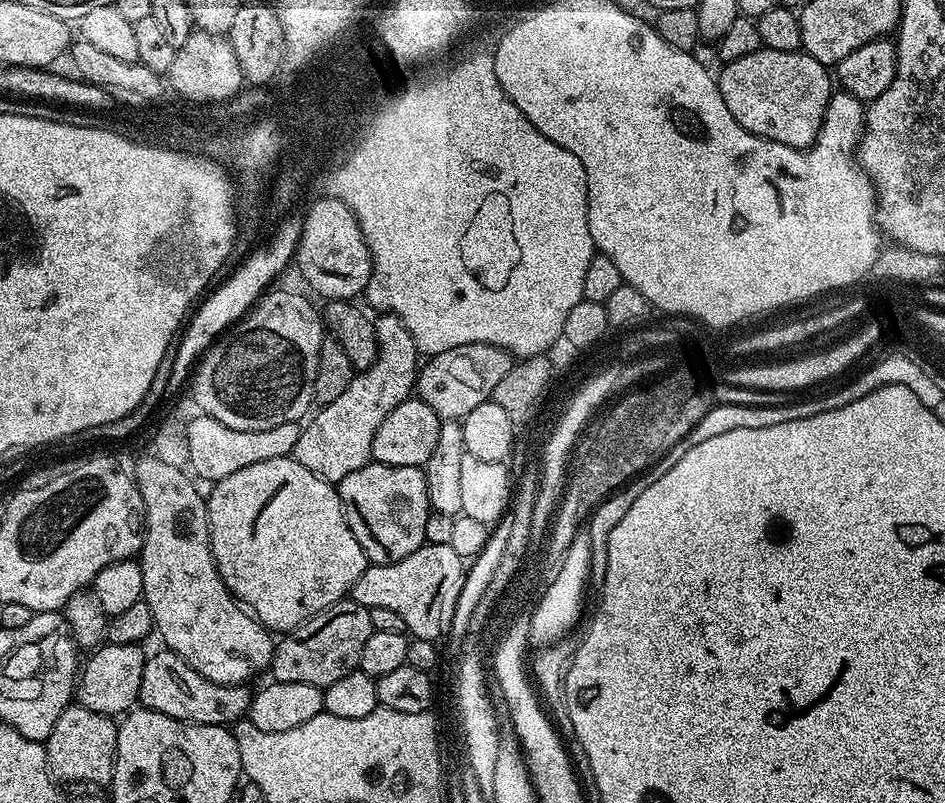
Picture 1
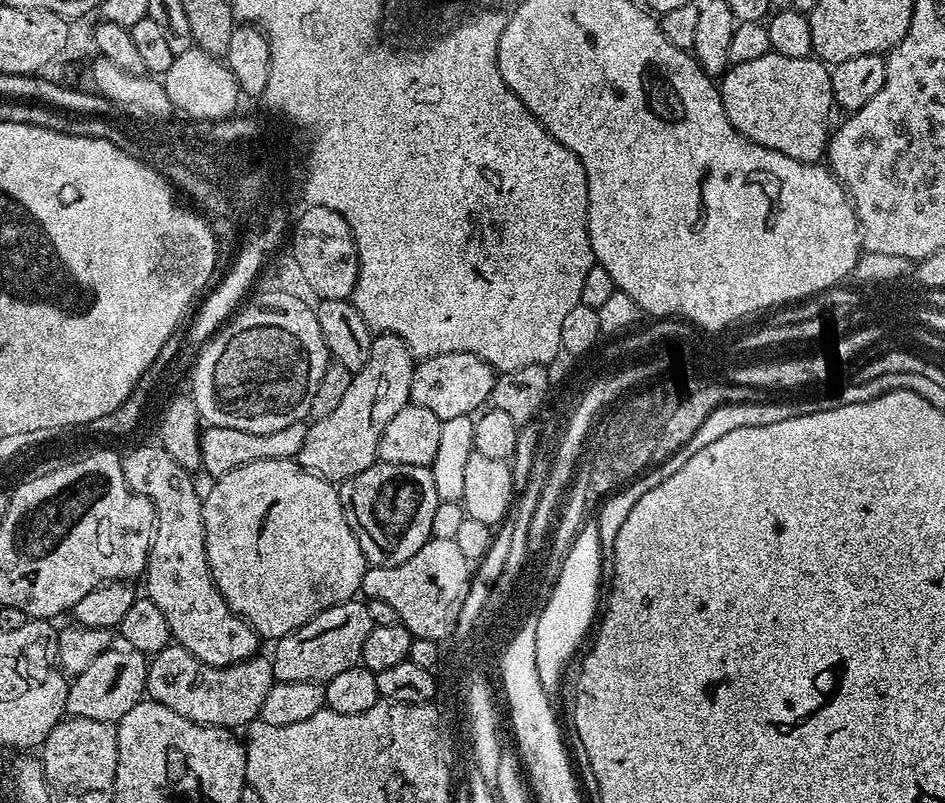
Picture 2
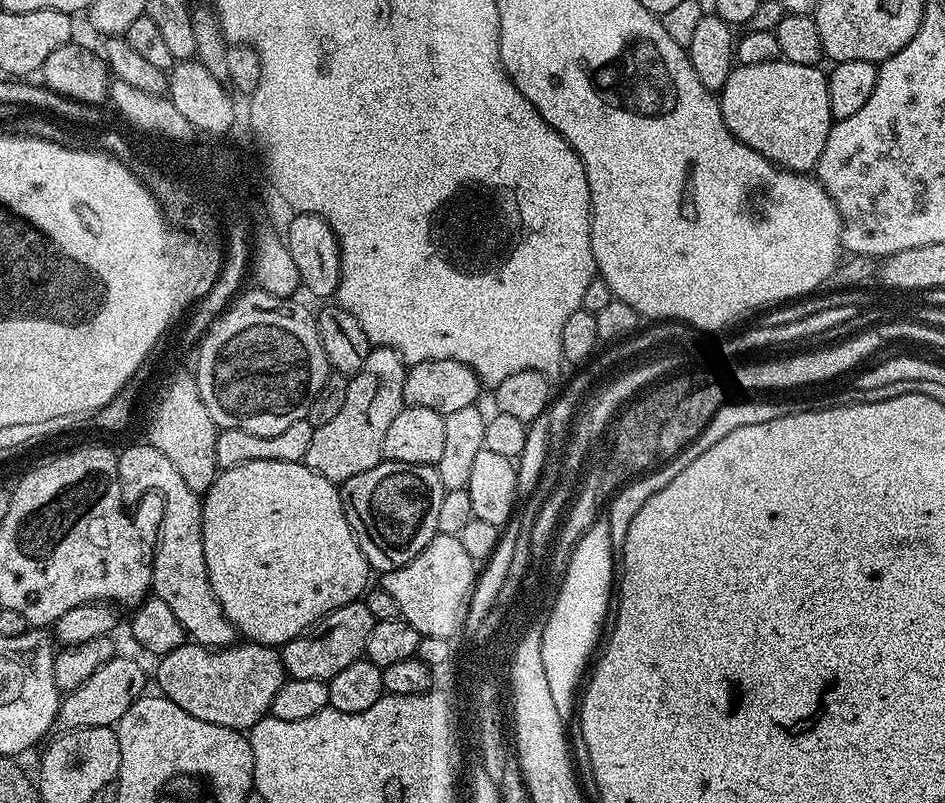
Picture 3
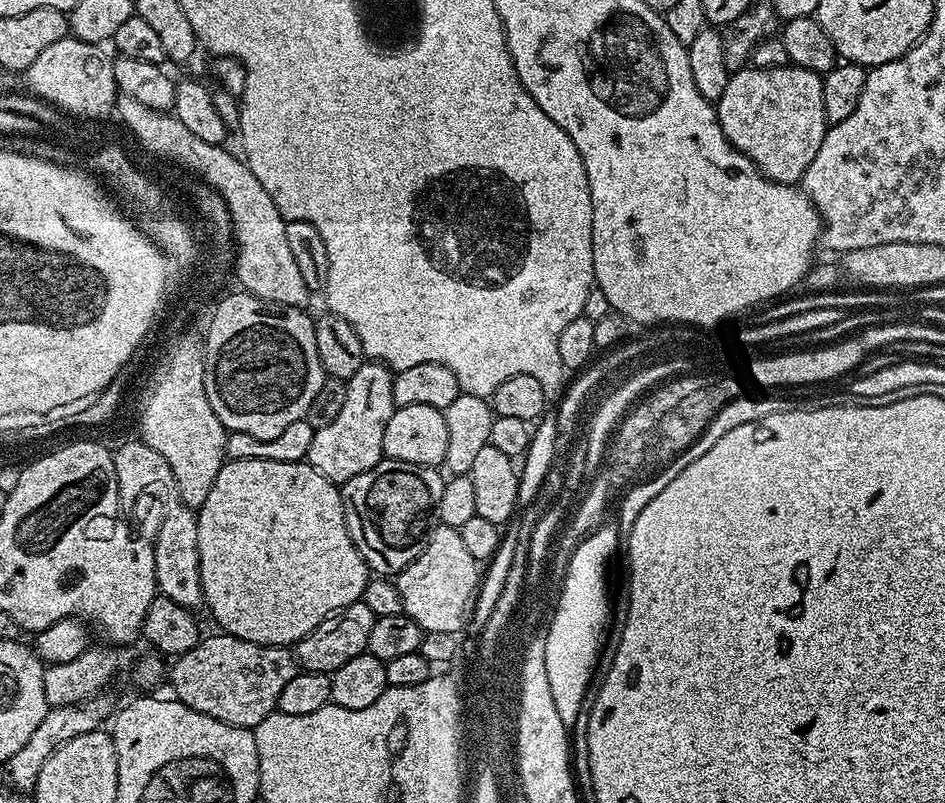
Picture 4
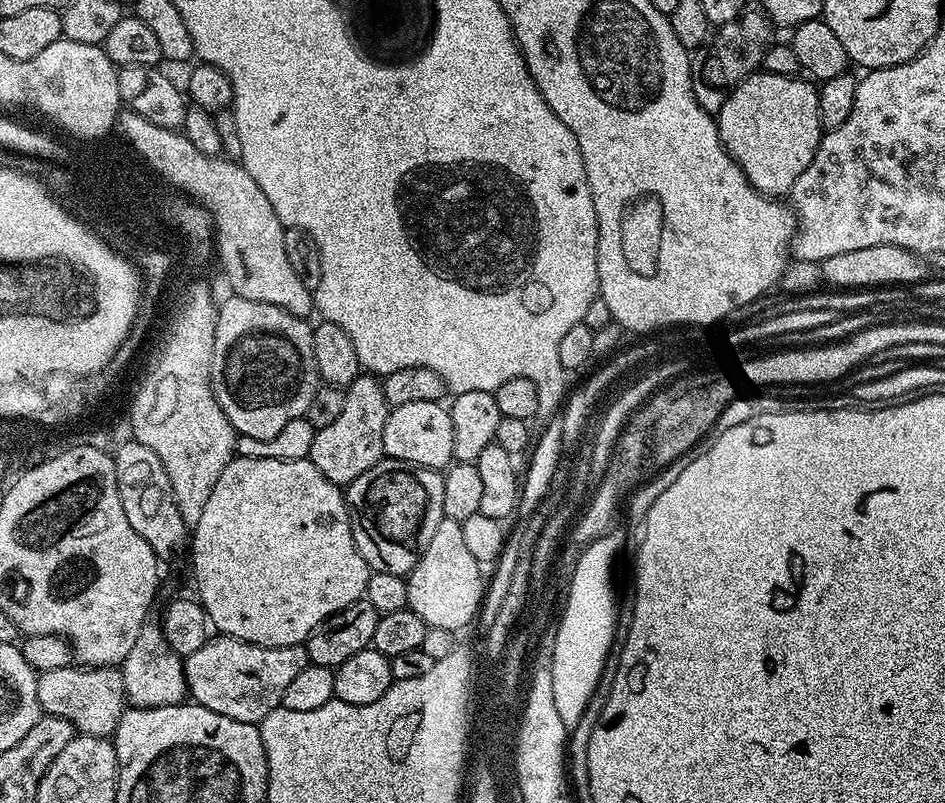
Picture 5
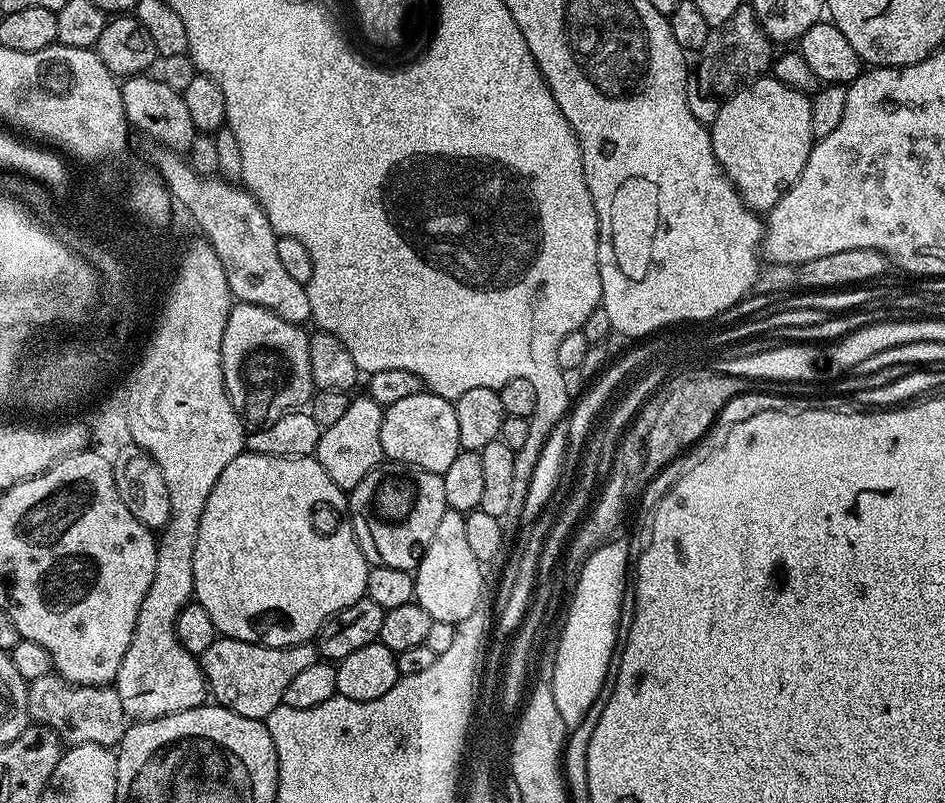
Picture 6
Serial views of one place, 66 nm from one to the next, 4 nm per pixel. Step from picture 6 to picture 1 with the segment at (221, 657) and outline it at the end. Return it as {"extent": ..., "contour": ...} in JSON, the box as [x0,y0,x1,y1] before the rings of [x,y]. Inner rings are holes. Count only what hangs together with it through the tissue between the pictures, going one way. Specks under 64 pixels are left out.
{"extent":[139,650,252,725],"contour":[[[159,650],[147,657],[142,670],[142,686],[140,687],[139,703],[150,710],[158,710],[158,714],[166,714],[175,720],[184,720],[188,724],[223,724],[235,725],[248,715],[248,703],[252,701],[252,692],[242,684],[219,684],[195,672],[178,654],[167,650]]]}

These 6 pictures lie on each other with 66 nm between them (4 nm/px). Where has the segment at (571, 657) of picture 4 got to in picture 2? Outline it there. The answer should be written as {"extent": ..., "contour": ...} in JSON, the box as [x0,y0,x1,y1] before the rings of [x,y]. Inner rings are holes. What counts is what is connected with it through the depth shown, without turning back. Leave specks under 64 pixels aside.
{"extent":[535,518,601,696],"contour":[[[594,518],[587,519],[563,555],[557,582],[539,615],[535,629],[535,665],[549,696],[562,688],[566,665],[591,631],[600,608],[601,535]]]}

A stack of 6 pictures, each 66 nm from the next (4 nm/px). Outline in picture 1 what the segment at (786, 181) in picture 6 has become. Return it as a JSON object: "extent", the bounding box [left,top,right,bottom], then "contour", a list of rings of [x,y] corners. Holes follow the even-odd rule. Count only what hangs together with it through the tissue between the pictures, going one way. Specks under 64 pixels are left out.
{"extent":[718,46,834,148],"contour":[[[761,46],[754,54],[734,58],[734,62],[724,64],[721,69],[718,83],[722,102],[726,102],[726,110],[750,134],[791,148],[812,146],[834,91],[834,80],[825,64],[803,50],[787,52]]]}

